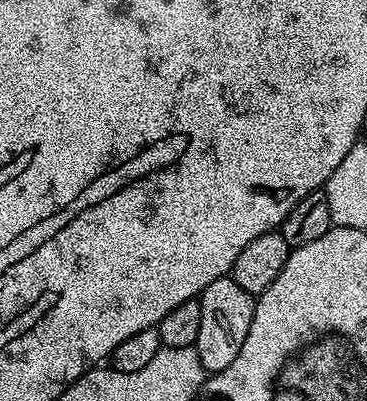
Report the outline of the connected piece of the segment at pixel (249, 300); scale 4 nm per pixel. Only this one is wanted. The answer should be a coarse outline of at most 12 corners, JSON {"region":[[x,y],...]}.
{"region":[[233,276],[200,298],[197,350],[207,374],[240,355],[255,294]]}

